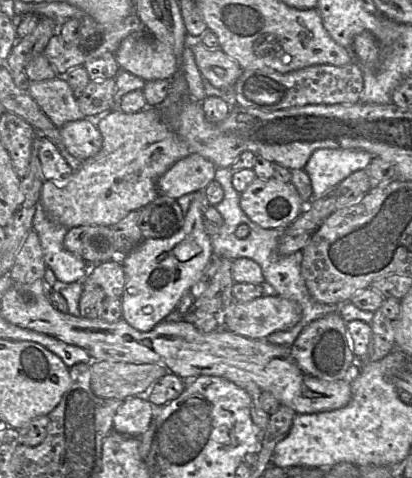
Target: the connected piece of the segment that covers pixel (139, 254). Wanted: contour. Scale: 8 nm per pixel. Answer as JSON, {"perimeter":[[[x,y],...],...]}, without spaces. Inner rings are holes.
{"perimeter":[[[197,191],[176,233],[167,238],[143,238],[126,256],[112,259],[121,261],[125,273],[124,291],[120,298],[122,319],[136,330],[148,332],[160,324],[212,261],[211,237],[202,224],[207,203],[204,191]]]}

